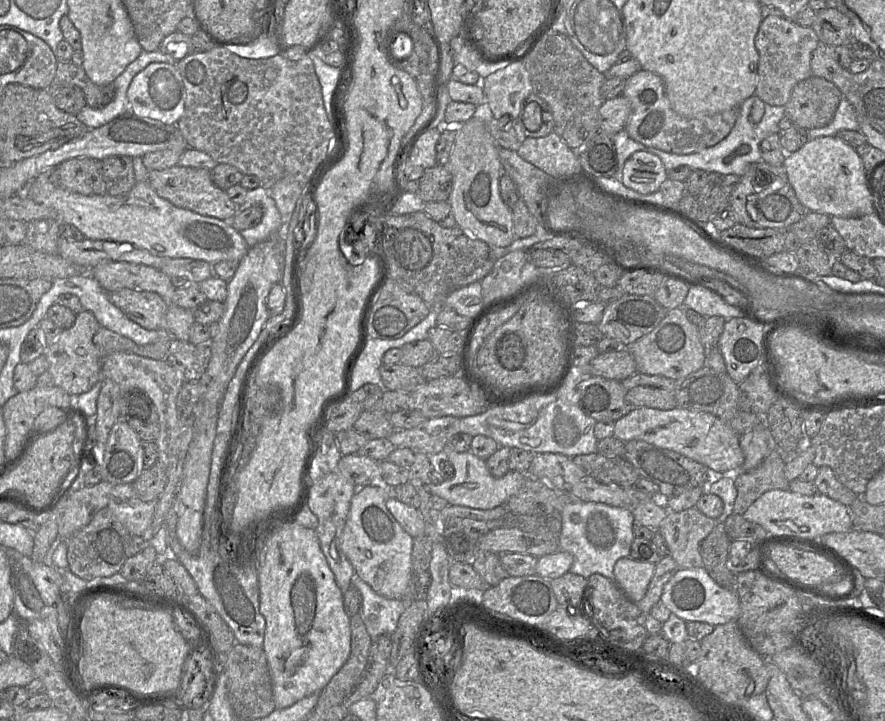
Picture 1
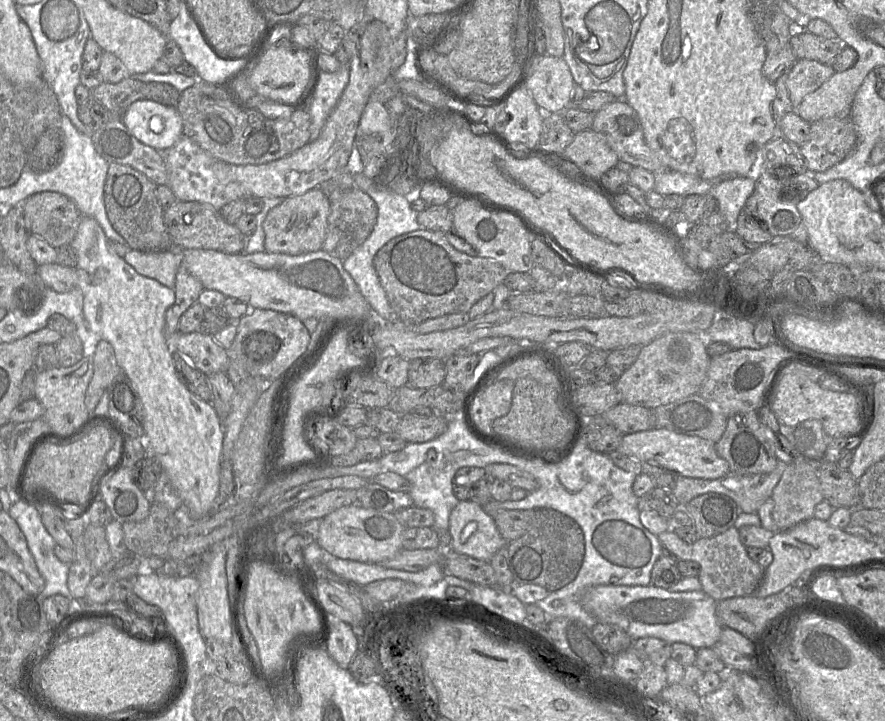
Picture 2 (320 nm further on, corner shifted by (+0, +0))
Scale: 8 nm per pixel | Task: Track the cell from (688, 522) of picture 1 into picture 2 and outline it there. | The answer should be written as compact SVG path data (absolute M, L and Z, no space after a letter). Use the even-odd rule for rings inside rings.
M736 527L710 538L698 538L693 543L683 541L672 530L666 530L657 537L671 554L699 564L700 573L697 578L701 582L702 590L716 601L752 595L764 577L765 569L749 557Z

